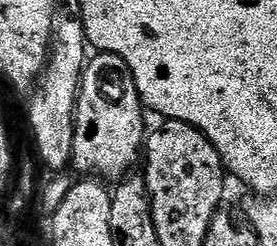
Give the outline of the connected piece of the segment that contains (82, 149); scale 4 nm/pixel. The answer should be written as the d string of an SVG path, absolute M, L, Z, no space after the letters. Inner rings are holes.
M98 52L88 58L85 74L81 76L81 90L77 93L77 106L73 112L75 143L73 144L72 164L77 165L81 175L92 175L102 182L117 183L130 172L133 164L138 164L139 154L147 140L145 129L146 110L130 69L122 68L117 81L125 90L121 97L108 97L101 88L105 80L119 69L119 61L112 53ZM97 56L97 57L93 57ZM138 153L138 157L137 157Z

